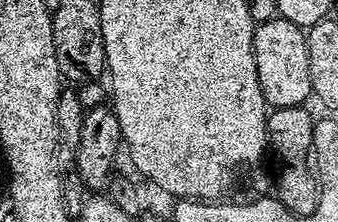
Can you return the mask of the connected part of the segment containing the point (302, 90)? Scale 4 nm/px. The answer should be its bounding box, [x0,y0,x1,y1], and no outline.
[253,17,312,108]

